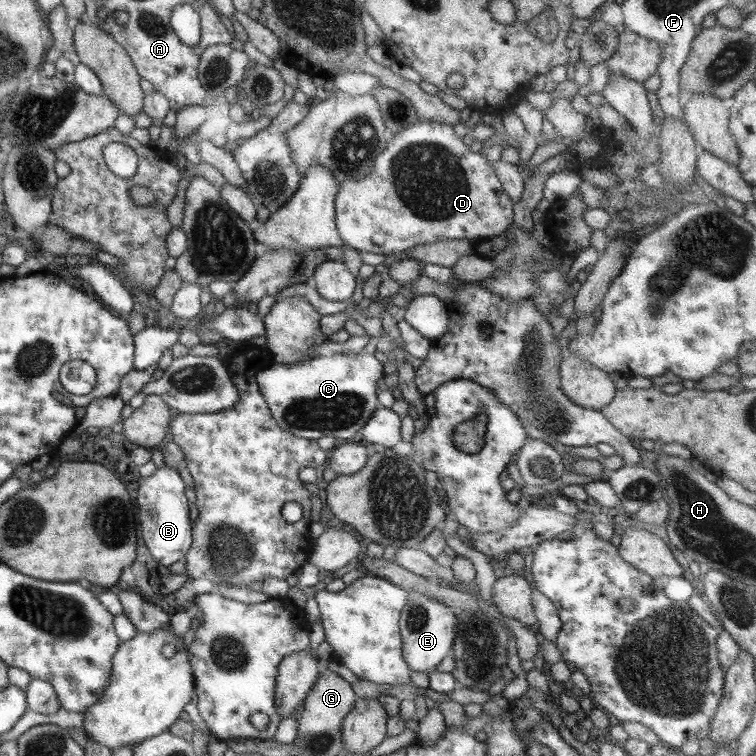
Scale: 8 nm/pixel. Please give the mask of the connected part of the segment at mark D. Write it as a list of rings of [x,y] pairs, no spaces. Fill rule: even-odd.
[[[420,120],[410,128],[402,129],[398,134],[389,139],[387,149],[378,158],[371,169],[371,173],[364,180],[346,180],[339,185],[335,198],[335,221],[342,240],[357,252],[367,252],[386,256],[402,257],[404,251],[410,250],[419,244],[434,244],[442,239],[468,239],[469,241],[489,240],[493,236],[501,235],[513,224],[513,202],[504,192],[502,183],[497,177],[491,163],[486,161],[483,150],[479,147],[468,146],[459,139],[450,125]]]

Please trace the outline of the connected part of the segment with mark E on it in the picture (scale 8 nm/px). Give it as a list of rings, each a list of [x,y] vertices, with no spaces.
[[[408,591],[408,602],[402,609],[399,620],[403,657],[410,670],[429,674],[452,650],[456,632],[456,610],[423,596],[418,591]]]

